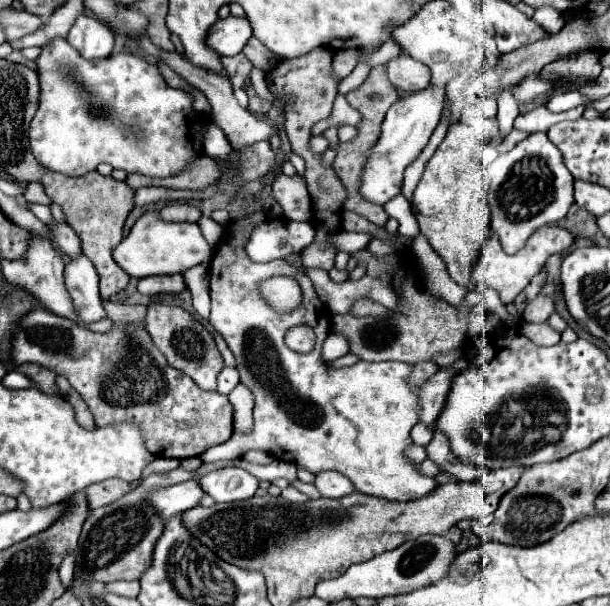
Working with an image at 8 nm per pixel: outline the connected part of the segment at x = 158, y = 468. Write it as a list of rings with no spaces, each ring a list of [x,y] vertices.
[[[157,459],[157,461],[153,461],[153,463],[149,463],[149,465],[145,467],[141,479],[149,477],[149,475],[153,475],[153,473],[167,473],[167,471],[175,469],[177,465],[179,465],[177,459]]]

